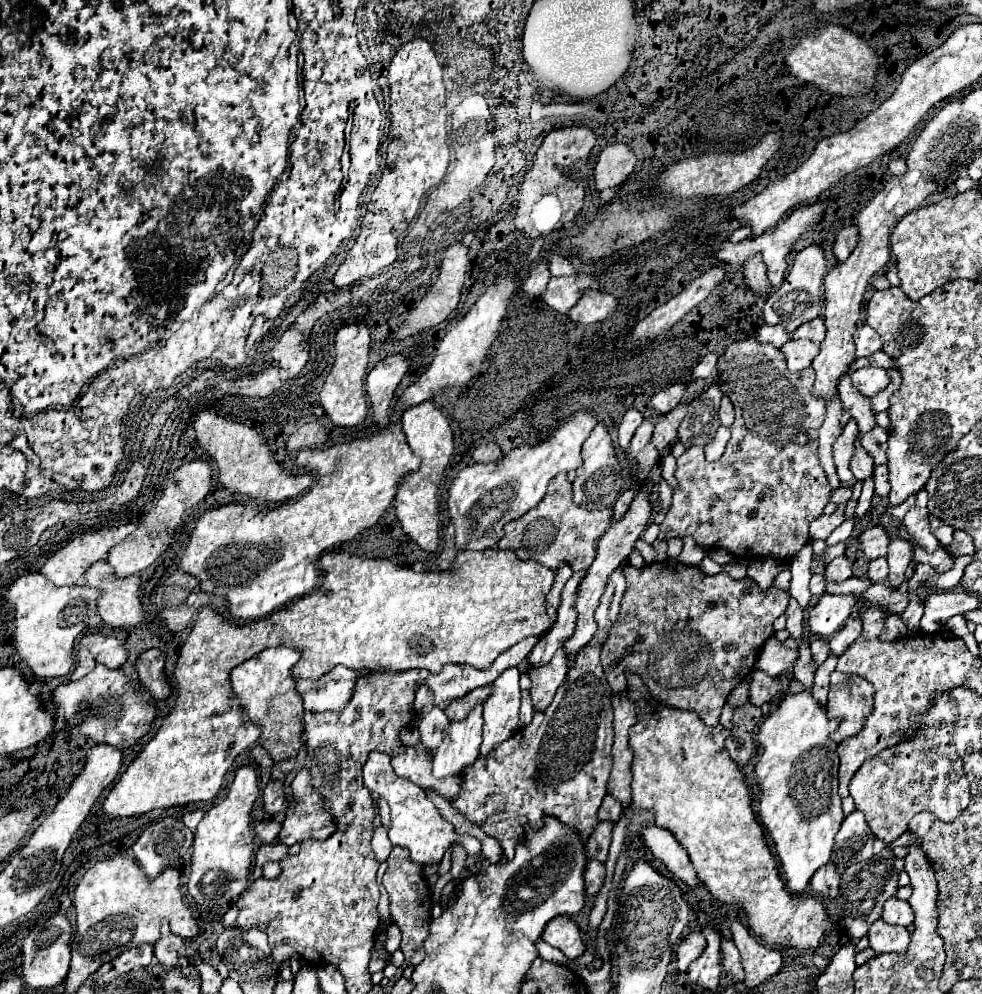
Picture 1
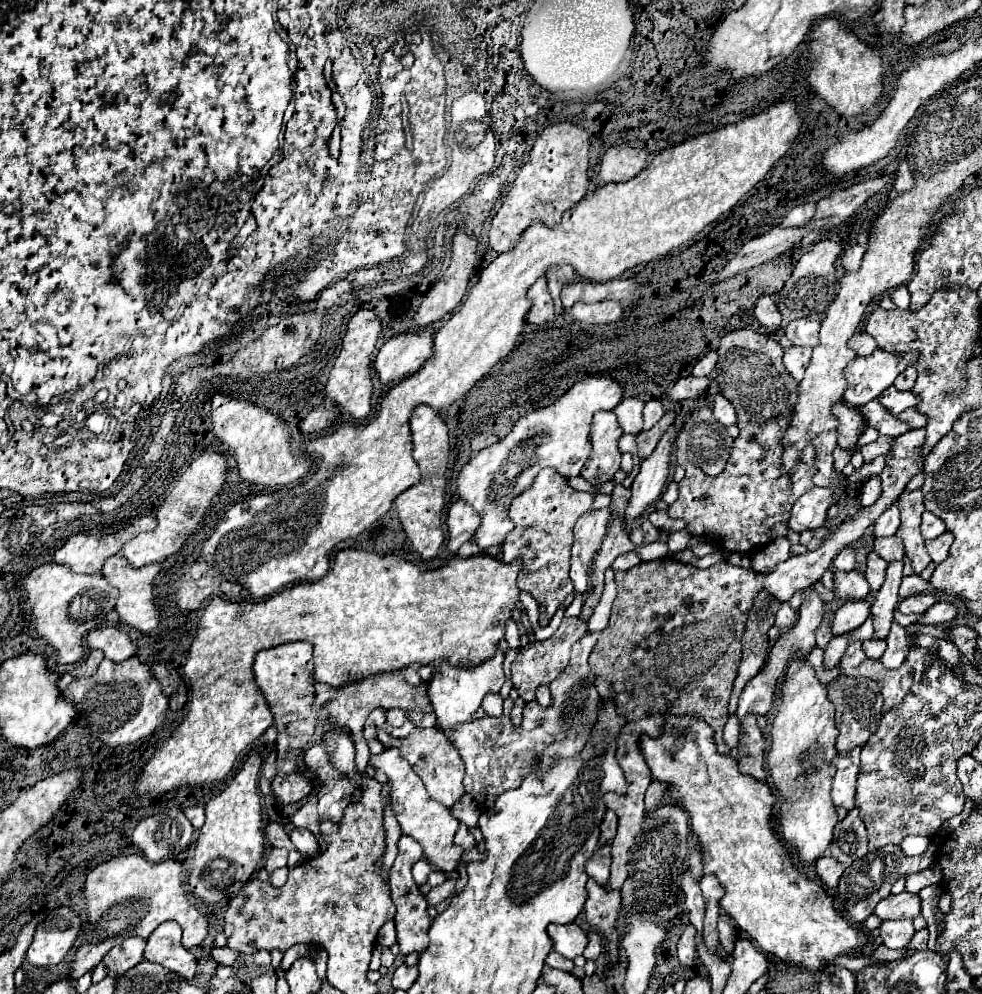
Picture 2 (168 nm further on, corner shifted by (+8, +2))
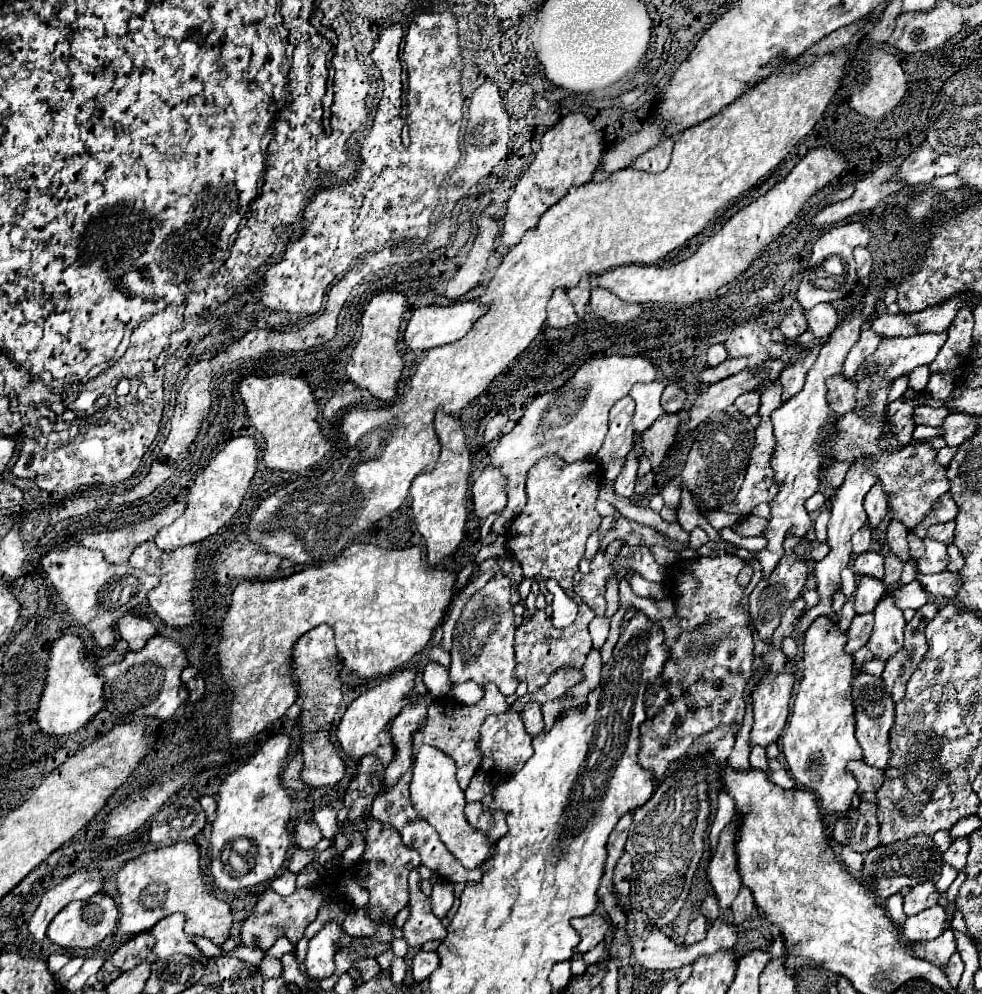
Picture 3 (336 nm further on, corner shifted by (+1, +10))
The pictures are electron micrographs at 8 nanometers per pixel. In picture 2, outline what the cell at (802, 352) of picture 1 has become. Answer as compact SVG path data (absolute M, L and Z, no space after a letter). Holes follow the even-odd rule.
M790 346L784 350L784 358L782 358L784 366L796 382L804 378L804 370L810 362L810 354L812 354L810 346Z

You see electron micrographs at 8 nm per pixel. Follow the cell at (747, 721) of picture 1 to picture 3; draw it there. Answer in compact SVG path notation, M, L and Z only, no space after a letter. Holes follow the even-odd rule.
M769 760L769 780L775 782L777 786L785 788L785 790L793 790L797 784L795 780L789 776L789 772L785 770L783 764L779 764L777 760Z

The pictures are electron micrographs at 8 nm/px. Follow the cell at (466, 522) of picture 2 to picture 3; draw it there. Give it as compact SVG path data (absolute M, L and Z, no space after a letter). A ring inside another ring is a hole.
M487 466L481 476L471 486L473 502L475 502L475 514L479 520L485 520L493 512L501 512L507 504L507 492L505 492L505 476L497 466Z

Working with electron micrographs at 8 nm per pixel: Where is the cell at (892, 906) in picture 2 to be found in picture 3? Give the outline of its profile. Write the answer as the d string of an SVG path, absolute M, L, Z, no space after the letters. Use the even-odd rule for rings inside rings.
M923 882L915 888L911 888L909 896L905 896L905 914L915 916L923 912L929 906L935 906L939 900L939 892L935 888L935 882Z

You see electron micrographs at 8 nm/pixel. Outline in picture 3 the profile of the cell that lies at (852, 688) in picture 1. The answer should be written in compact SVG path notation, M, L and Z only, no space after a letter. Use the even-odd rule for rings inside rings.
M859 672L853 682L853 700L855 700L855 718L857 718L857 740L863 748L865 762L875 768L889 768L889 760L891 760L889 730L895 722L895 704L889 698L885 686L881 686L881 678Z

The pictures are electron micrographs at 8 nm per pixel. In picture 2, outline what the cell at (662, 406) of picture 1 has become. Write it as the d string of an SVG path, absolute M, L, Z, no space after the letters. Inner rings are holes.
M694 376L680 378L680 380L664 394L664 398L666 398L666 400L672 400L672 402L686 400L686 398L696 398L696 396L700 396L700 394L706 392L708 382L710 382L710 378L694 378Z

